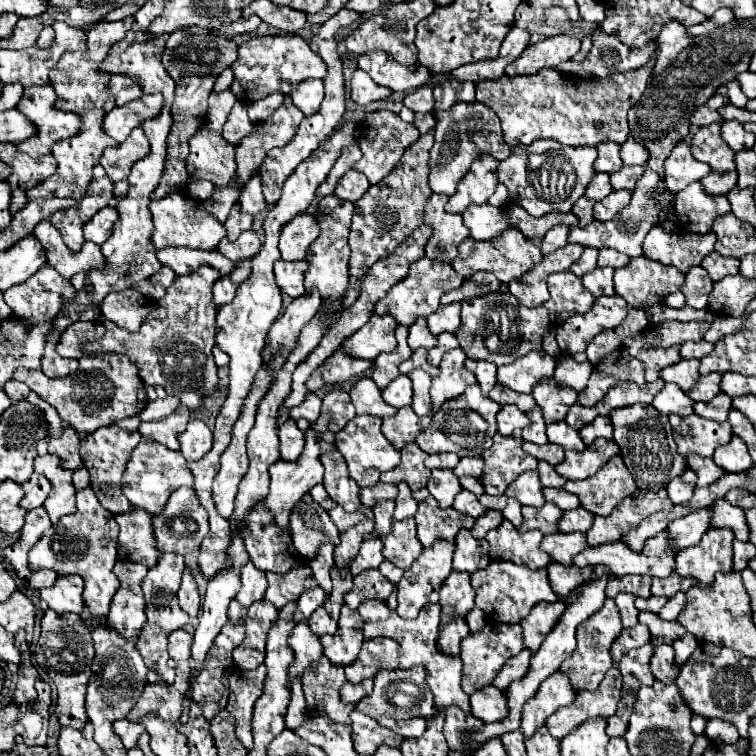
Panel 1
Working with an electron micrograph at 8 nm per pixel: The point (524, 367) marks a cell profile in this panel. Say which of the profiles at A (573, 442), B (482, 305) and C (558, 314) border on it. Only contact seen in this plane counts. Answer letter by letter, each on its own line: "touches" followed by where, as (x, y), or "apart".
A: apart
B: touches (519, 357)
C: apart

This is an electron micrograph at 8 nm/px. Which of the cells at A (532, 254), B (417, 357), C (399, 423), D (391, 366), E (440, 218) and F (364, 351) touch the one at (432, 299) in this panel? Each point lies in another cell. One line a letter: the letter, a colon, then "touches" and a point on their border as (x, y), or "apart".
A: touches (455, 271)
B: apart
C: apart
D: touches (403, 324)
E: touches (437, 259)
F: touches (388, 315)

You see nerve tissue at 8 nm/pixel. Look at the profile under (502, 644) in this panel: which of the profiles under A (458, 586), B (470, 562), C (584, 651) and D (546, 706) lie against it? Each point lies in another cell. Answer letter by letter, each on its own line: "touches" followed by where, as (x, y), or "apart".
A: apart
B: apart
C: apart
D: apart

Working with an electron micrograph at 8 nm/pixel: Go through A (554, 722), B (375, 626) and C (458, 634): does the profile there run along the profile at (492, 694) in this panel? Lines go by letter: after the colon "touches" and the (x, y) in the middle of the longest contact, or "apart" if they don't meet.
A: apart
B: touches (469, 704)
C: apart

